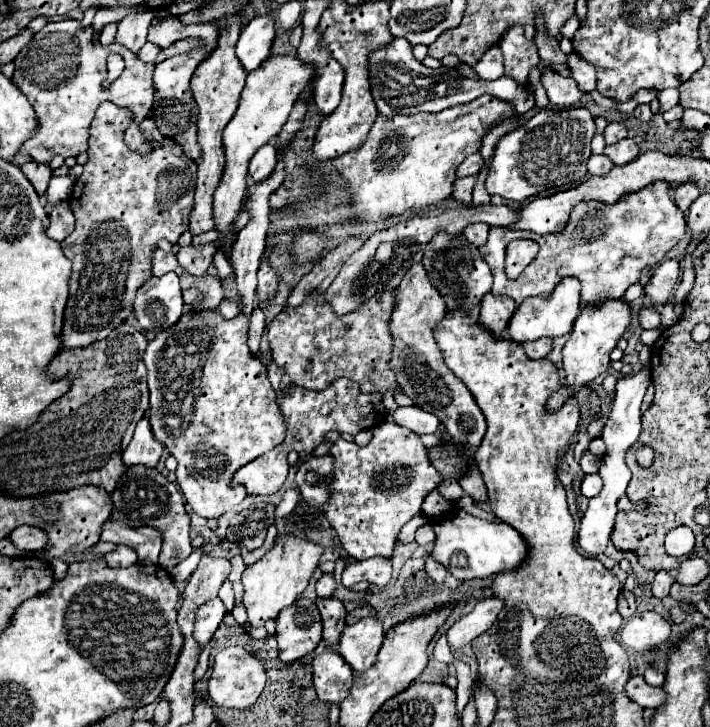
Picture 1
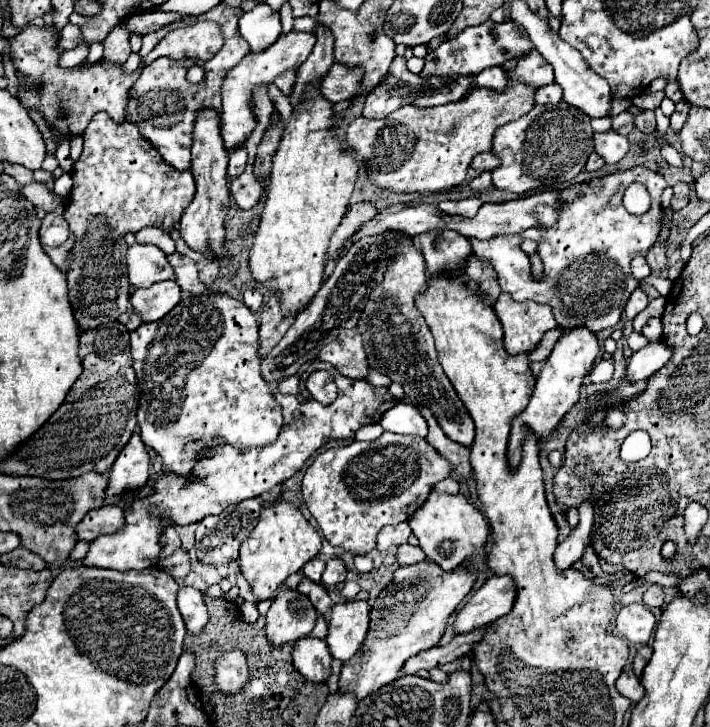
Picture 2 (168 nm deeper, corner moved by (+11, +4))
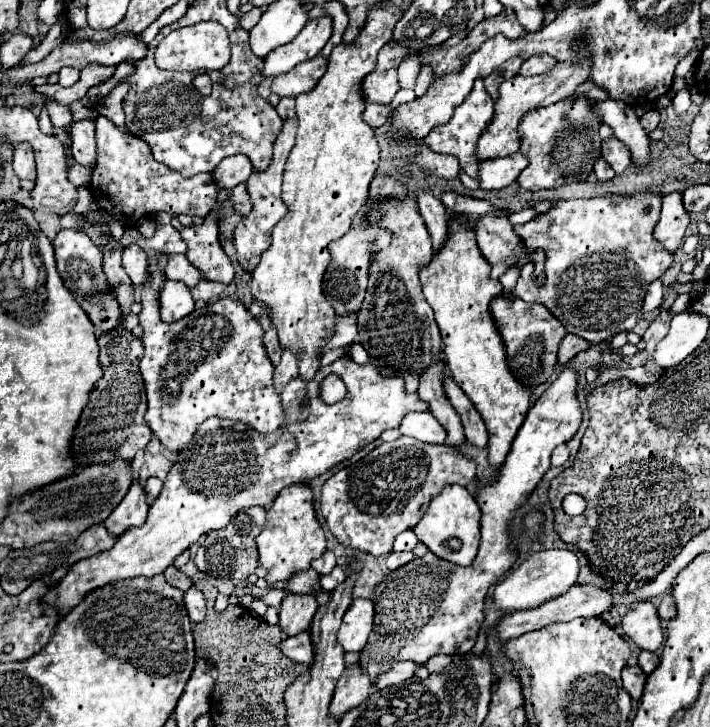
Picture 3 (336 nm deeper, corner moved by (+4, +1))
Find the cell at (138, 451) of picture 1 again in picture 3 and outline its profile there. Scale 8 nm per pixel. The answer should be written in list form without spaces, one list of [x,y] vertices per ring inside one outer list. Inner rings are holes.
[[[134,480],[128,488],[128,494],[114,508],[114,512],[104,520],[104,526],[114,536],[120,536],[124,532],[124,528],[144,524],[146,512],[148,512],[148,504],[146,504],[144,486],[138,480]]]

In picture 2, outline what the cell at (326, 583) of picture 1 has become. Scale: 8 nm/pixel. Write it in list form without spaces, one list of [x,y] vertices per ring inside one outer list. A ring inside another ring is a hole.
[[[317,557],[311,559],[309,563],[305,563],[305,567],[303,567],[303,575],[309,577],[311,581],[315,581],[315,583],[319,583],[323,571],[325,571],[325,561],[321,561],[321,559],[317,559]]]

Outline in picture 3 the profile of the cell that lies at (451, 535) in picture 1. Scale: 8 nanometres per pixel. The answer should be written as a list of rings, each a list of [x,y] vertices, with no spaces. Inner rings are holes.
[[[448,486],[430,502],[426,514],[414,526],[414,534],[438,558],[448,560],[448,562],[458,564],[458,566],[468,566],[468,564],[472,564],[472,560],[478,552],[480,506],[476,504],[474,496],[464,486]]]

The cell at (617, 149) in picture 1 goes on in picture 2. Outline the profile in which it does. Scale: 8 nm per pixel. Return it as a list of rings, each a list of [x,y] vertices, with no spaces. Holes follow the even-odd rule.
[[[613,129],[611,131],[605,131],[605,133],[595,133],[593,137],[593,143],[595,143],[595,151],[609,163],[619,163],[625,153],[629,151],[629,141],[625,135],[619,135],[615,133]]]

